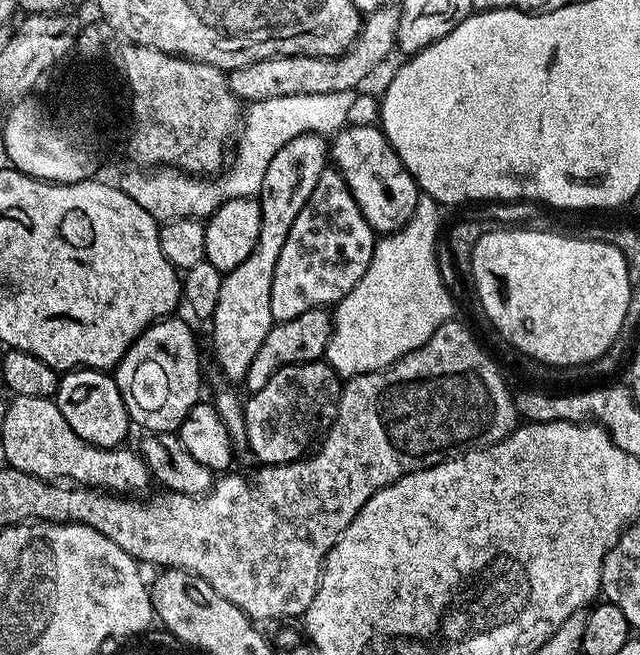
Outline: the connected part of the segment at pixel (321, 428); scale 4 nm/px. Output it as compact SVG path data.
M323 359L291 364L278 370L278 374L274 374L270 378L270 382L266 382L266 386L262 386L262 390L251 393L244 400L246 438L248 439L247 451L253 452L260 459L261 465L289 464L292 460L301 459L313 447L317 437L331 428L340 405L341 387L342 377Z

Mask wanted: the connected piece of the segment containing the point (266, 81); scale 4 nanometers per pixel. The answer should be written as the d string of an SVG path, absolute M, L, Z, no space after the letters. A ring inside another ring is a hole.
M385 2L382 7L363 17L360 33L356 42L340 56L275 56L262 58L258 62L250 62L246 66L238 66L227 73L230 90L236 95L237 100L256 105L266 102L266 98L286 98L290 94L334 94L335 92L351 92L359 89L359 84L387 58L396 48L396 35L398 34L398 18L400 6L396 2Z

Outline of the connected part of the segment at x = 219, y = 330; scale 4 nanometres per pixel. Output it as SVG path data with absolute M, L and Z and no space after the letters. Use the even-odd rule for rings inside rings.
M307 132L294 138L294 142L286 142L286 146L270 158L270 166L266 166L266 178L262 178L258 197L262 210L258 242L254 242L250 258L246 258L242 266L234 266L234 270L224 276L218 306L210 321L212 352L220 367L219 375L229 382L243 382L250 370L250 362L254 362L254 354L258 354L266 334L270 334L274 323L270 314L270 285L274 282L278 254L282 254L282 246L286 246L286 234L290 234L294 218L298 218L302 206L306 206L306 198L310 198L322 170L329 164L329 141L314 132Z

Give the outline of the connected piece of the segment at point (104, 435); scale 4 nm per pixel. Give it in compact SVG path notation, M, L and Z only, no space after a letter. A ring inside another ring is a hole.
M74 368L60 376L60 385L54 397L58 410L62 410L62 418L66 418L70 430L78 434L88 444L95 448L119 448L125 443L130 429L126 402L122 402L122 394L116 385L115 375L99 368Z

